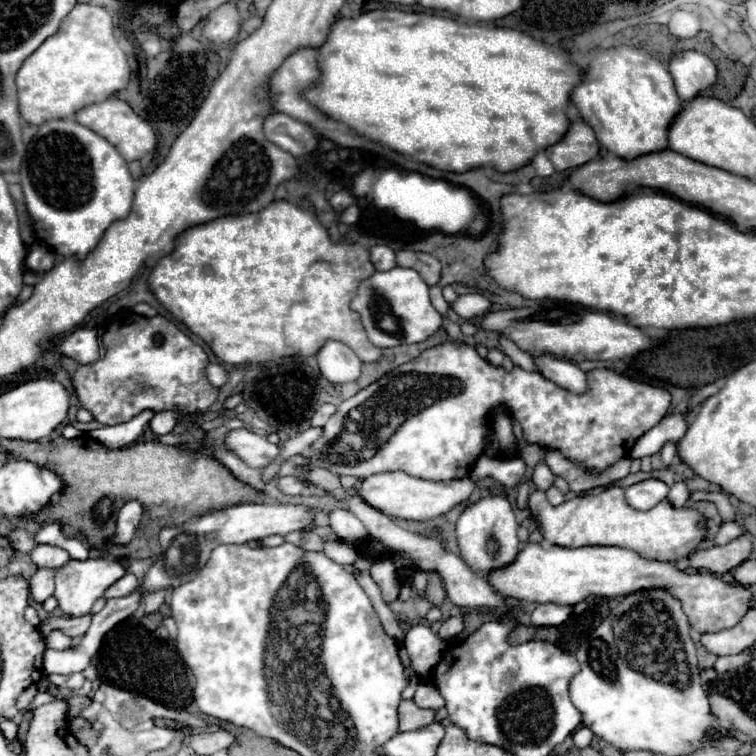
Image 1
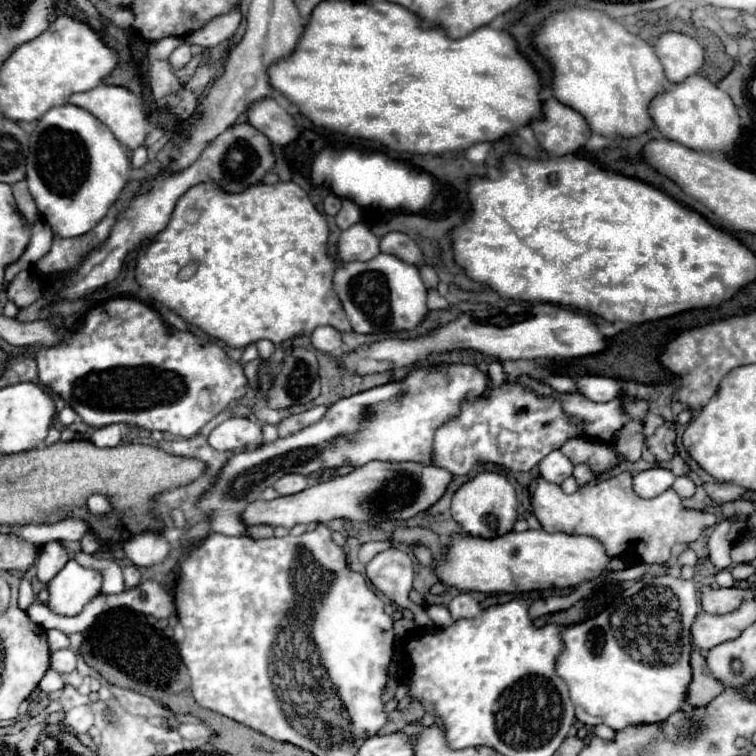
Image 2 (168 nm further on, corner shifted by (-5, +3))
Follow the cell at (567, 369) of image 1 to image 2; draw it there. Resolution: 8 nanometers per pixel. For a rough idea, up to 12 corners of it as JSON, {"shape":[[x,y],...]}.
{"shape":[[578,377],[580,393],[606,403],[622,395],[612,377]]}

